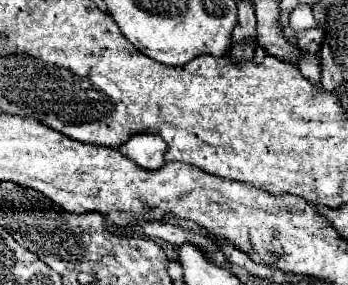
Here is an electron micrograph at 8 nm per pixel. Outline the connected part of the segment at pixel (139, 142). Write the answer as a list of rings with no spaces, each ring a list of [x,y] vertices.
[[[134,135],[120,145],[120,153],[132,159],[138,167],[148,171],[158,171],[164,165],[166,143],[158,135]]]

